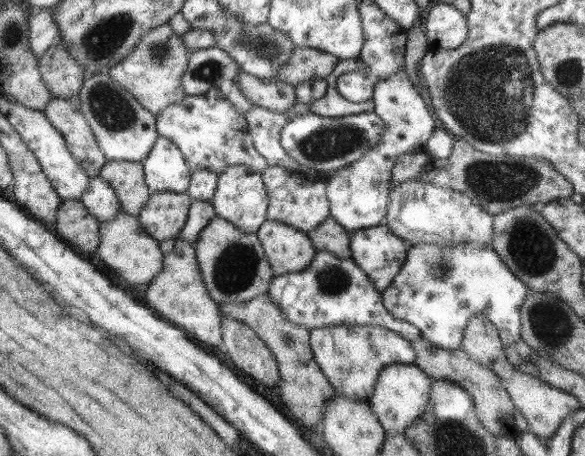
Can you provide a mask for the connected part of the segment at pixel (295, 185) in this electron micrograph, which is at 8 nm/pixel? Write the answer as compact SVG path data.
M268 167L262 172L263 184L269 195L266 219L277 221L309 234L319 228L330 217L330 204L327 200L327 183L322 176L303 174L283 167Z

